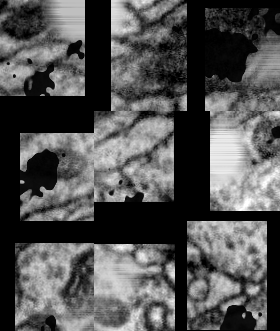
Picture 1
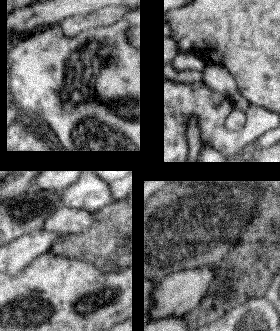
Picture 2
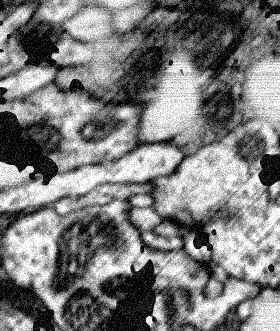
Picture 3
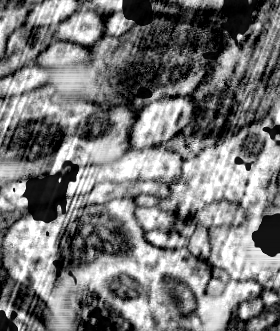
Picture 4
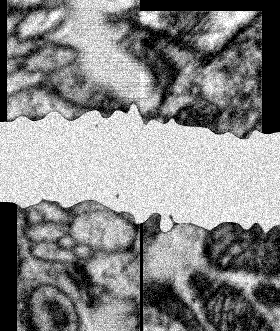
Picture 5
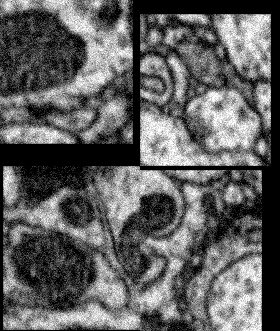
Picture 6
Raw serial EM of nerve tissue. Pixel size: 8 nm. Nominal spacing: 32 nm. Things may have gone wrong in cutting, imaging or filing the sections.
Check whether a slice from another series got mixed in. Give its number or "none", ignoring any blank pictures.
6

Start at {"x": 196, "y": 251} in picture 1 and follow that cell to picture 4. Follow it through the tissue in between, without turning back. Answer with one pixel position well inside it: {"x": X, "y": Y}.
{"x": 199, "y": 243}

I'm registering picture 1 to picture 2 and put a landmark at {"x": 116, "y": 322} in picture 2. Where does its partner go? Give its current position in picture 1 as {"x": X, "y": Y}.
{"x": 111, "y": 132}

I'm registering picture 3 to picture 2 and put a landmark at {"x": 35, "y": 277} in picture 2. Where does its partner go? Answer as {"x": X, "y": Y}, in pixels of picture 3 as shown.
{"x": 43, "y": 106}

